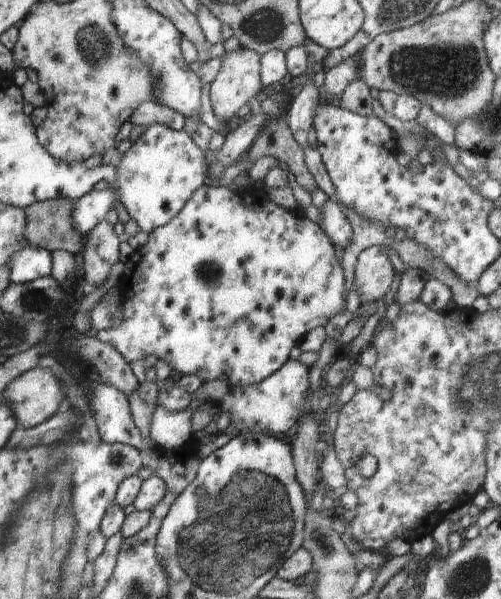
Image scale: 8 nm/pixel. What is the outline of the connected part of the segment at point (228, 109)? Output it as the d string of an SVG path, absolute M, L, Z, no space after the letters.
M241 46L237 50L227 52L222 58L221 67L210 83L211 106L216 118L234 125L237 122L235 114L238 109L248 102L253 102L255 95L263 87L259 73L261 57L252 49Z

